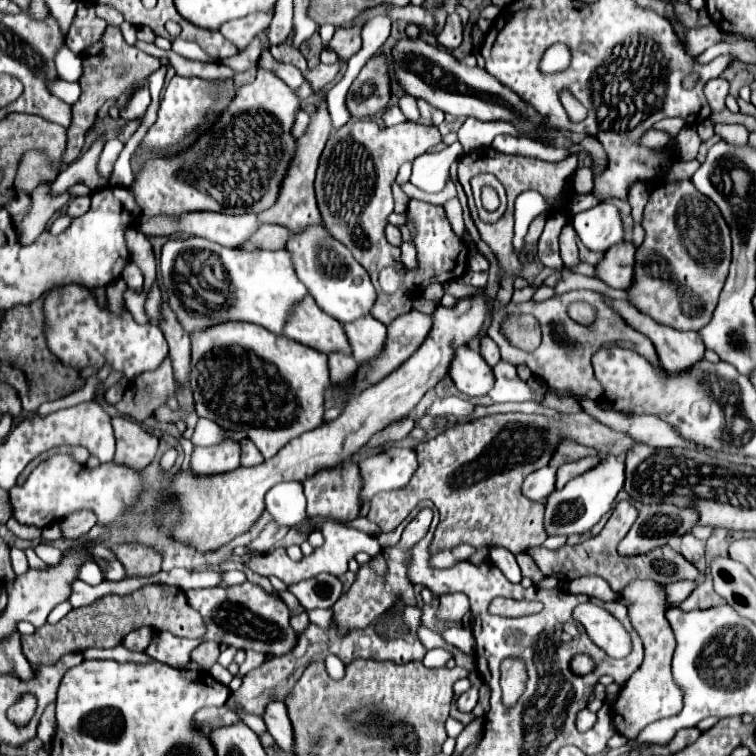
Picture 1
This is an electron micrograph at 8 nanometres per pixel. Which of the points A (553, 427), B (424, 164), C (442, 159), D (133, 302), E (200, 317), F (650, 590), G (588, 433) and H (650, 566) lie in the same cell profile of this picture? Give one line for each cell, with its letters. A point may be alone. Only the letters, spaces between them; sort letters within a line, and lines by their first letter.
A G
B C
D
E
F
H

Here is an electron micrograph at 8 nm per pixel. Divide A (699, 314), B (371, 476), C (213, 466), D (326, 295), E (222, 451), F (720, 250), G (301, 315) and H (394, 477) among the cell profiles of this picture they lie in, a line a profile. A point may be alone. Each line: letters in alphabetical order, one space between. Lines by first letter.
A F
B H
C E
D
G

